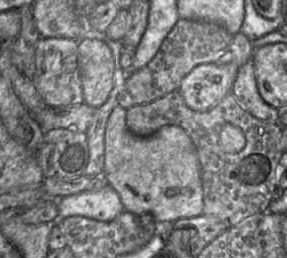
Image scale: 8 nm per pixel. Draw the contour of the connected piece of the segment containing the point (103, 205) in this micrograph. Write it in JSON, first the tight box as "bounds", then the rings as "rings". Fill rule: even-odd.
{"bounds":[55,185,125,223],"rings":[[[106,185],[99,190],[85,191],[57,200],[58,218],[55,223],[71,216],[109,222],[125,209],[117,192]]]}

